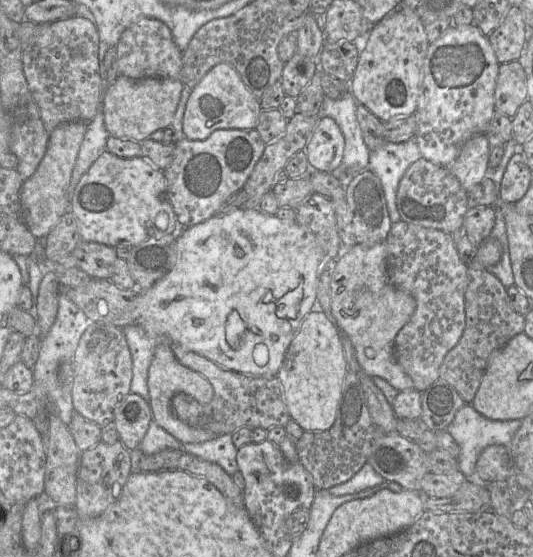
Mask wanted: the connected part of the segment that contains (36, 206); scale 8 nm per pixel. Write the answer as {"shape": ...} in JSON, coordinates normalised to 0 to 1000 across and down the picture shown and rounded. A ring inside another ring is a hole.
{"shape":[[[131,217],[107,226],[94,239],[86,273],[66,311],[41,330],[41,391],[71,433],[83,431],[114,391],[131,379],[128,339],[161,232],[163,219],[156,217]]]}

